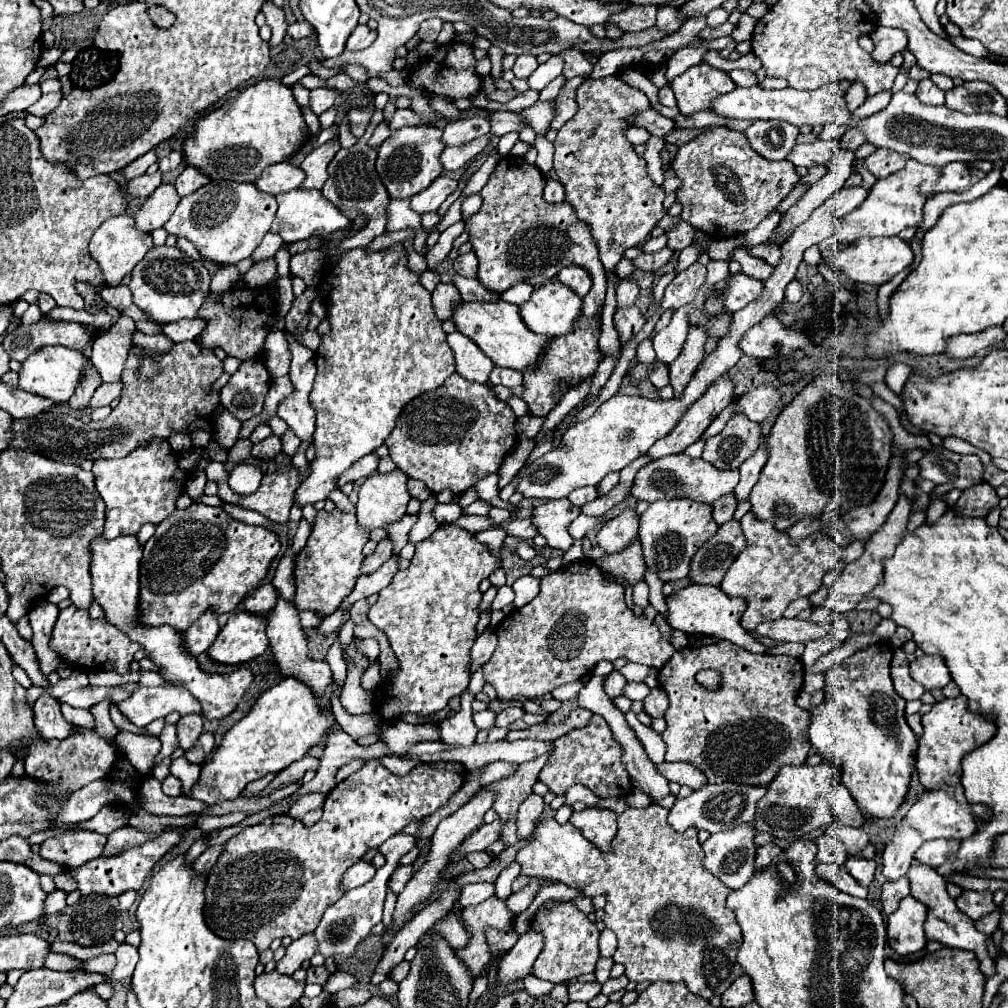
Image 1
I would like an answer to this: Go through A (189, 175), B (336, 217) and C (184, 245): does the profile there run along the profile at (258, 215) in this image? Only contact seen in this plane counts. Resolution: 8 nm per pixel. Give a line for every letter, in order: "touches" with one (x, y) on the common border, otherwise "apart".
A: touches (195, 189)
B: touches (275, 213)
C: touches (194, 246)

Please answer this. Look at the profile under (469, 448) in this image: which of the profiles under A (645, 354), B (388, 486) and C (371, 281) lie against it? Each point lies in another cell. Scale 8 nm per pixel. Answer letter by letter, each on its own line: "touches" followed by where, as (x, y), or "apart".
A: apart
B: touches (403, 472)
C: touches (410, 401)

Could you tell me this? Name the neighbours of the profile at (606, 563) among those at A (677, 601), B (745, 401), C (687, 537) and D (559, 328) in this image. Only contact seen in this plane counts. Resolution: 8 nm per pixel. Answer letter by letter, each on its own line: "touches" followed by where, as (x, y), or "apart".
A: apart
B: apart
C: touches (642, 552)
D: apart

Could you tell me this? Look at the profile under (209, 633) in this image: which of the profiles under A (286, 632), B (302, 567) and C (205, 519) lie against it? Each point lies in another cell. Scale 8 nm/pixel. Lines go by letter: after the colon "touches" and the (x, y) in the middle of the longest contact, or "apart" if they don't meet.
A: apart
B: apart
C: touches (201, 615)

